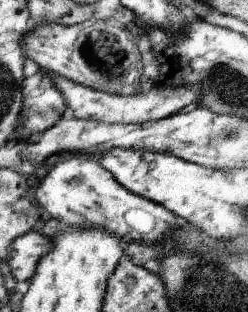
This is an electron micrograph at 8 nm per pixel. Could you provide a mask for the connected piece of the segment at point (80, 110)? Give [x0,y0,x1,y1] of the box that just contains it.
[40,69,198,124]

